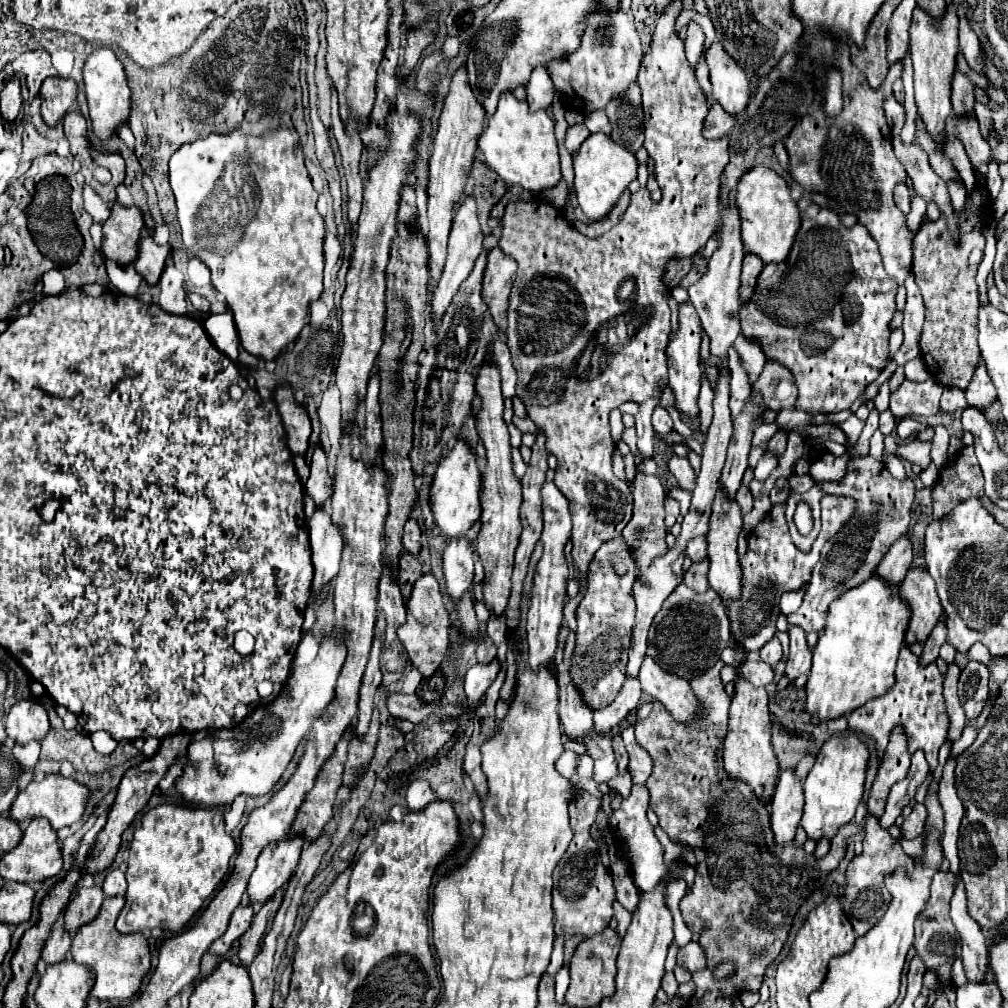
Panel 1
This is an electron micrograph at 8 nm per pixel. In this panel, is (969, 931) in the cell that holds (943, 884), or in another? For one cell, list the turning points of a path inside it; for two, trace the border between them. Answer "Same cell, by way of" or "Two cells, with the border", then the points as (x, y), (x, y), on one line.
Two cells, with the border (960, 881), (951, 900), (950, 917), (961, 937), (961, 957)

